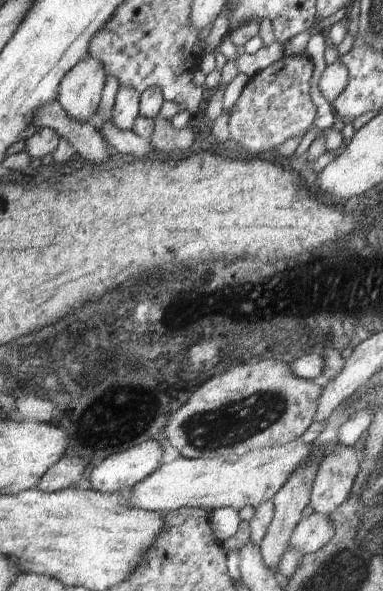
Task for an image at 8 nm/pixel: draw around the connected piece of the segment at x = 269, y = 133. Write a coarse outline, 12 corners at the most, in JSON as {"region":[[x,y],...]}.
{"region":[[287,55],[249,79],[231,138],[270,156],[315,123],[314,63]]}

